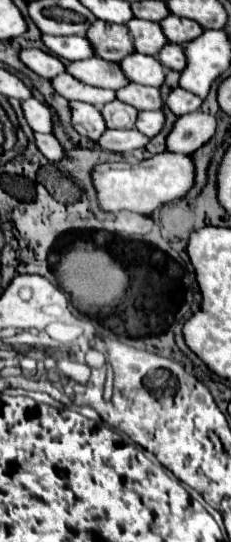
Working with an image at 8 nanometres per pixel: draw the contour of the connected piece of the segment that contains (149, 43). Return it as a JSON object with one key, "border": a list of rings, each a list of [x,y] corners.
{"border":[[[131,19],[127,23],[129,33],[135,43],[137,53],[145,53],[151,57],[157,57],[159,51],[169,43],[165,39],[165,33],[161,31],[161,25],[155,21],[145,21],[145,19]]]}

